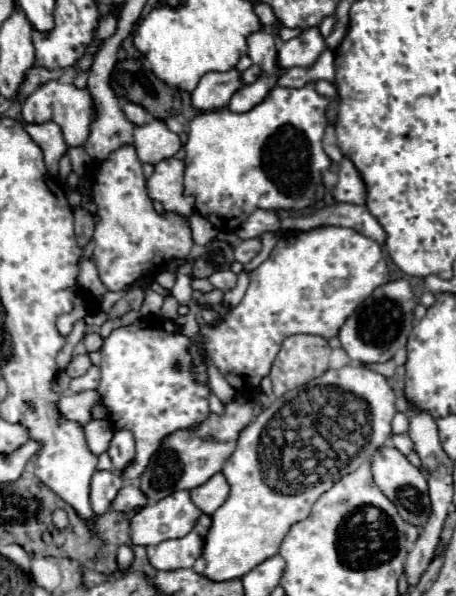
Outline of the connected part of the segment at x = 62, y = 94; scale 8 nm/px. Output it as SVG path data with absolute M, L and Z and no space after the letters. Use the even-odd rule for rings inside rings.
M53 80L39 86L39 90L27 96L27 100L23 102L23 118L27 124L55 122L61 126L67 146L83 146L85 140L89 138L91 122L95 120L95 100L91 98L91 92L87 88L75 88L73 84Z

